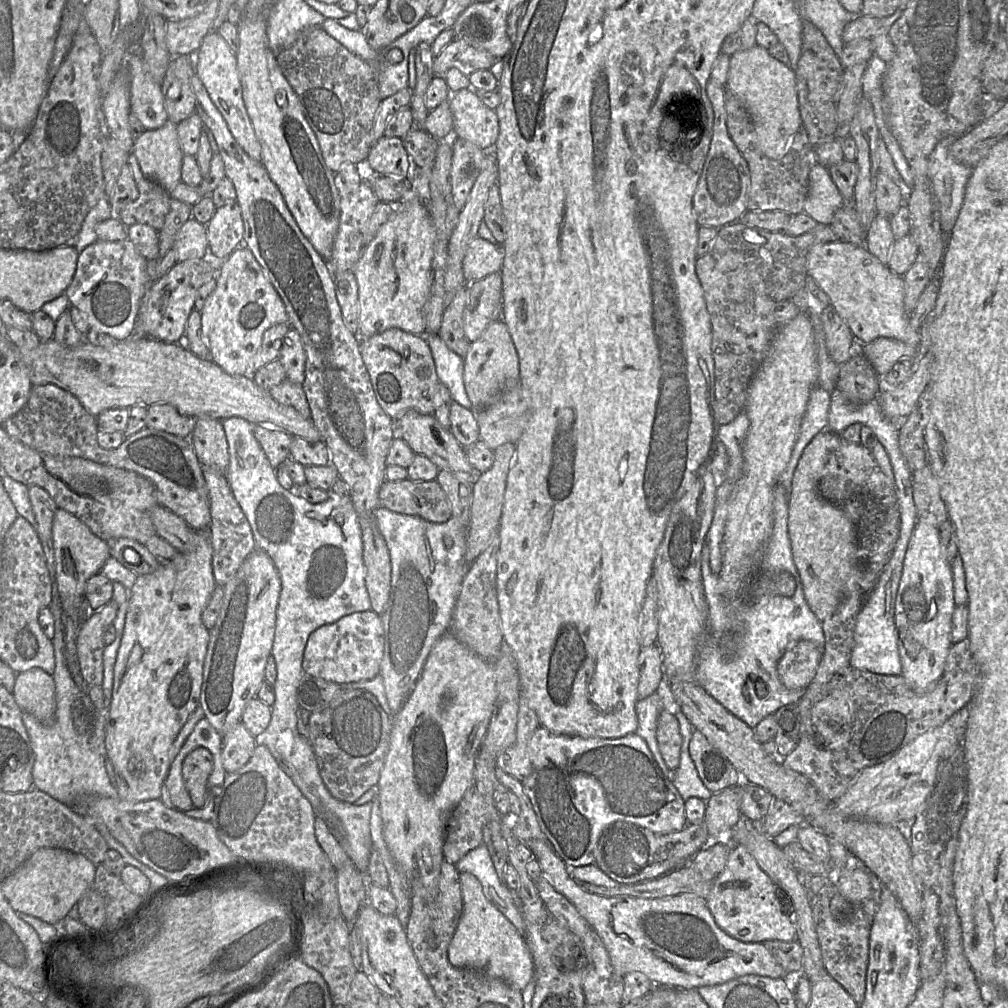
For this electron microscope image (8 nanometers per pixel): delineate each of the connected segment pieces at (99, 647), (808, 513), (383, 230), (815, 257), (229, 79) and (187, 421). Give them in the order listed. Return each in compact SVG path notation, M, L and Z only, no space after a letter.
M111 599L102 609L94 611L77 635L77 658L87 685L101 686L103 682L103 635L113 623L118 606Z
M829 429L821 431L811 440L795 469L789 493L788 533L793 561L800 575L805 600L821 622L832 616L844 599L866 599L880 576L868 570L862 561L854 522L843 509L825 500L818 490L818 482L827 463L828 455L839 447L841 440L840 433Z
M410 190L398 202L388 202L388 203L393 203L395 205L394 212L391 214L387 222L379 228L376 236L370 242L370 244L364 249L358 263L353 269L353 272L358 282L360 315L359 315L359 329L358 329L357 337L359 338L359 340L368 339L389 328L400 328L402 330L405 330L413 334L424 335L424 337L426 335L424 308L428 300L431 282L432 282L431 263L434 255L435 227L425 206L422 205L415 196L412 196L410 194Z
M842 240L819 243L812 246L807 255L807 274L810 275L827 294L830 304L850 328L859 345L872 342L877 338L899 340L918 348L920 333L912 325L911 318L904 307L903 277L895 274L887 265L882 264L865 245L857 245Z
M211 30L195 53L195 73L206 88L211 101L221 113L228 129L250 158L261 162L261 146L248 116L242 97L236 54L216 30Z
M154 404L147 407L146 428L164 431L180 438L190 438L195 419L179 414L170 404Z

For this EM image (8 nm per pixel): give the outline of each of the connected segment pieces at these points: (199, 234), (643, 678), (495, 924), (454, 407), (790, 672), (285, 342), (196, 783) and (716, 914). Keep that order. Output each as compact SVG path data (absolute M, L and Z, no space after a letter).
M191 217L181 227L175 248L177 262L205 258L209 254L206 225Z
M657 644L641 649L638 657L639 683L638 700L652 695L663 678L661 649Z
M469 872L459 874L463 910L448 947L448 960L457 968L479 971L523 991L533 979L534 963L527 944L513 924L484 895L479 880Z
M452 401L450 404L450 429L461 444L469 447L479 440L479 424L476 419L476 410L468 409Z
M808 640L790 646L779 659L777 673L789 689L807 688L814 680L823 649Z
M290 328L283 337L278 361L284 367L287 380L297 384L304 382L306 355L297 330Z
M203 747L191 751L183 761L182 778L194 808L202 808L205 804L207 781L212 767L212 755Z
M735 845L729 853L723 871L714 880L706 903L717 926L741 942L796 940L796 927L793 919L781 908L776 896L776 885L743 845Z

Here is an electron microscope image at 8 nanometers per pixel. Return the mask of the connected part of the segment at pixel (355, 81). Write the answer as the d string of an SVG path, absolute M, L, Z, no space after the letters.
M322 27L309 28L303 31L302 34L299 35L299 37L295 40L295 42L292 45L290 45L289 47L287 47L286 49L280 52L277 52L276 58L282 74L284 75L289 85L291 86L291 88L298 97L304 117L307 120L309 126L311 127L317 138L322 153L322 157L327 167L331 169L333 172L338 172L343 162L348 161L356 164L364 159L367 159L369 151L372 145L374 144L372 137L374 118L377 109L382 101L379 94L379 86L378 86L378 78L376 70L373 69L372 66L370 66L366 61L364 61L357 55L350 52L340 42L335 40L330 35L328 35Z

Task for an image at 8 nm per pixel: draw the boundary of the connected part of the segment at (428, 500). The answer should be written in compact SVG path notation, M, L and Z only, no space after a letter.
M386 480L379 490L380 506L390 511L418 516L433 523L445 523L452 517L447 497L437 480Z

